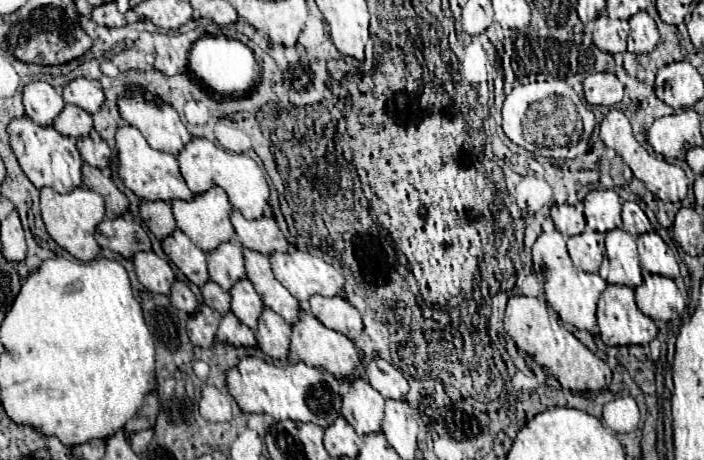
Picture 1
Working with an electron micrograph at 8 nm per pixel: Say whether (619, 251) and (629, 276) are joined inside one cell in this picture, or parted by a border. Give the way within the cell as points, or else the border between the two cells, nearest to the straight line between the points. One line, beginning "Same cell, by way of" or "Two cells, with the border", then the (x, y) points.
Same cell, by way of (629, 274)

